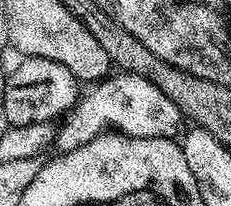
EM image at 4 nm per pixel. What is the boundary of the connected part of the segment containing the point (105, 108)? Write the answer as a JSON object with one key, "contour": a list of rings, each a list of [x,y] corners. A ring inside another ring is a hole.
{"contour":[[[123,72],[109,76],[93,85],[88,95],[81,97],[67,115],[62,126],[59,125],[56,146],[59,151],[67,152],[76,146],[89,142],[113,128],[132,138],[171,138],[177,137],[182,115],[173,102],[166,100],[150,80]]]}

